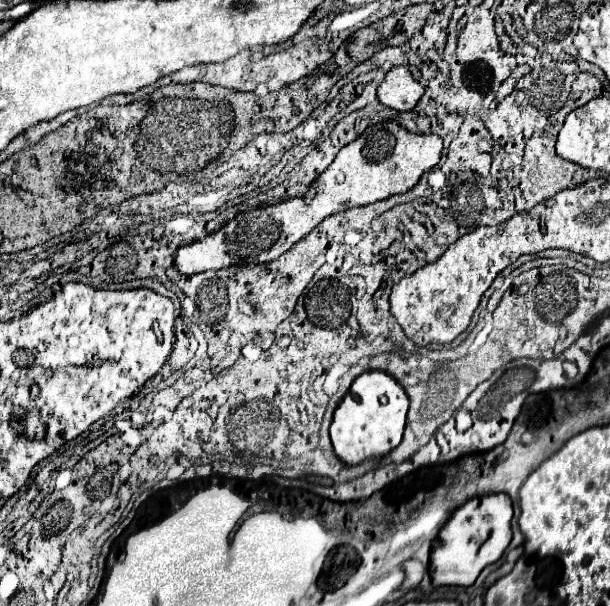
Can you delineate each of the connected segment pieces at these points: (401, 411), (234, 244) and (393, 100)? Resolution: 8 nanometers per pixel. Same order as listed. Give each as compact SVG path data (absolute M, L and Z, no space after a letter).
M366 371L352 381L350 391L338 403L330 425L330 439L336 455L346 465L356 465L368 457L380 457L392 451L400 441L406 425L410 399L400 383L386 371Z
M396 121L370 125L358 139L338 151L332 165L310 185L302 197L244 211L232 219L232 223L226 223L226 227L214 231L212 235L180 247L174 265L182 275L194 275L208 269L274 261L294 243L298 243L298 239L304 239L318 223L322 223L322 219L350 207L360 207L388 199L396 193L406 193L426 171L438 165L440 153L442 139L434 133L410 133Z
M396 67L388 71L378 87L378 99L386 107L396 111L410 111L424 95L424 87L412 77L408 67Z

